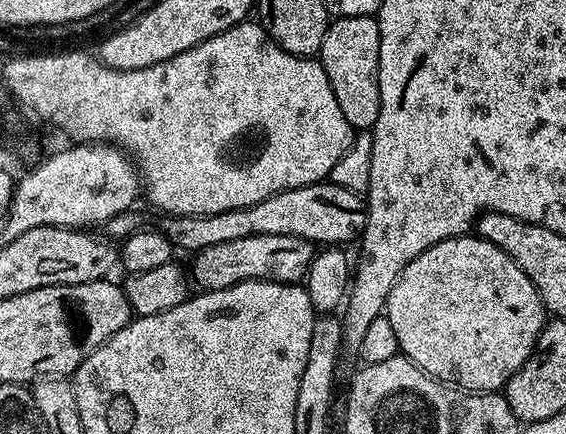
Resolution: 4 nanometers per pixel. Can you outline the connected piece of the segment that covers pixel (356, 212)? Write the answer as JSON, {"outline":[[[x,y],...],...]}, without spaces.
{"outline":[[[333,183],[305,185],[285,189],[260,203],[216,215],[169,216],[160,225],[175,250],[187,249],[190,255],[216,243],[232,243],[232,239],[248,239],[248,235],[292,235],[318,247],[342,247],[345,241],[357,242],[366,226],[366,206],[357,193]]]}

